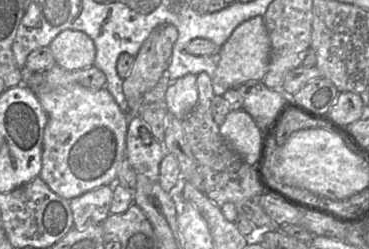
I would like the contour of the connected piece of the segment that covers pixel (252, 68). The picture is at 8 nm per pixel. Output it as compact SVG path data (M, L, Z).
M255 16L241 23L231 34L229 39L221 47L217 58L217 67L213 76L214 95L223 95L231 88L237 88L249 81L263 81L270 59L270 39L265 27L263 17Z

